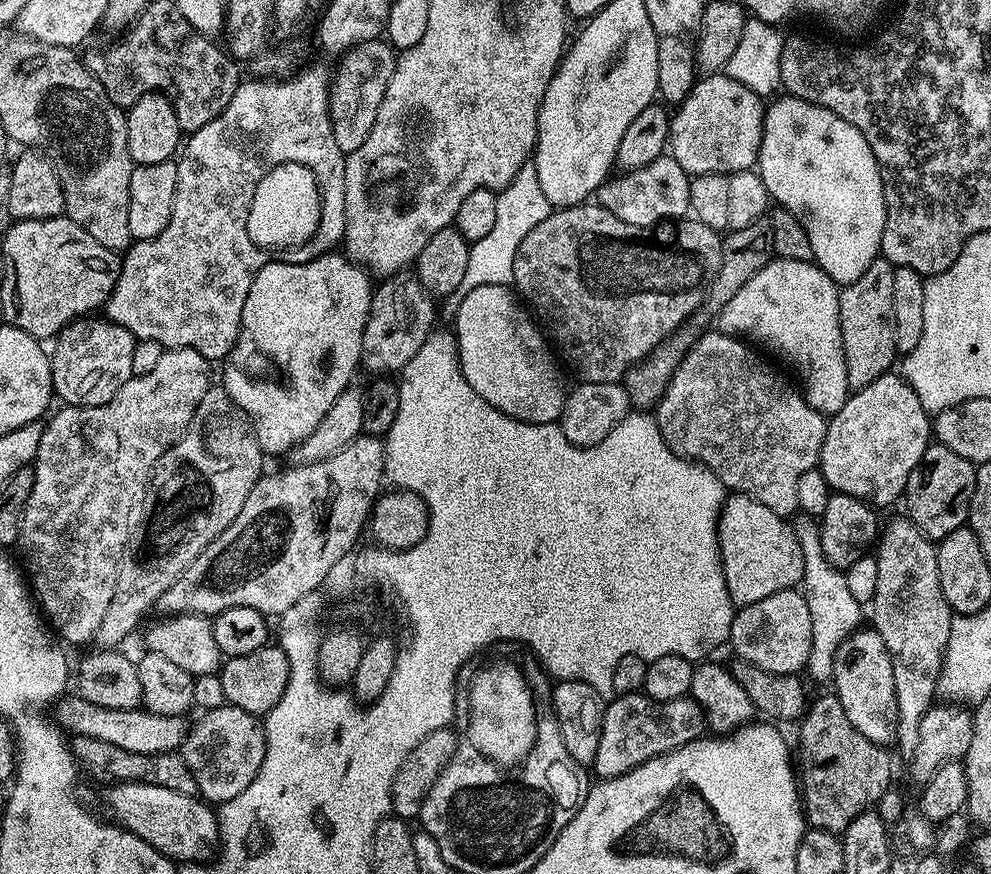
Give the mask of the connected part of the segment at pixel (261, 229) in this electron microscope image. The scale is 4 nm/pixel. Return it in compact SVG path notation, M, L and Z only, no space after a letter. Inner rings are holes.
M282 163L259 182L247 215L247 233L259 248L287 250L308 242L317 232L320 220L320 185L313 172L301 163Z

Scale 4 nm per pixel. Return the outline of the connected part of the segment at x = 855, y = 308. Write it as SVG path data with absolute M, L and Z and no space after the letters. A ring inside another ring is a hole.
M878 258L870 262L870 266L858 278L858 282L850 282L839 289L840 293L840 329L842 330L842 346L846 358L846 378L849 389L855 390L870 386L874 378L884 375L898 360L898 353L894 346L894 274L889 260Z

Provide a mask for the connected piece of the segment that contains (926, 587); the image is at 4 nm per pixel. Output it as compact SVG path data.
M901 518L892 520L889 524L885 523L875 545L874 555L878 562L878 587L874 589L874 598L870 605L870 624L882 638L890 654L890 662L894 666L894 694L898 698L898 730L895 743L900 744L904 754L910 754L918 746L922 718L928 709L933 707L938 696L936 683L942 670L944 651L950 642L950 626L954 613L942 594L942 582L938 578L936 544L923 536L911 520Z

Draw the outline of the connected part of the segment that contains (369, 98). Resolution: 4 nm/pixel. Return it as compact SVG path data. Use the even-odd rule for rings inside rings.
M384 38L354 46L339 57L340 65L332 72L332 83L328 89L328 109L338 150L347 154L358 150L358 146L366 142L366 134L370 134L374 118L378 118L378 106L382 106L386 86L390 86L396 57L392 45Z

